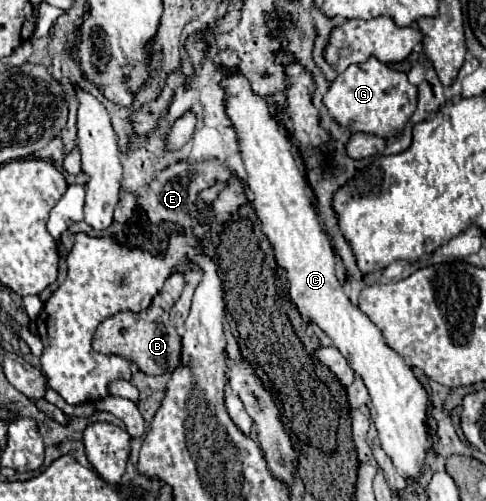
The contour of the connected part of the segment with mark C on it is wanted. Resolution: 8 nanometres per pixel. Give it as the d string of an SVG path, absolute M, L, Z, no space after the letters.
M232 49L218 51L214 57L222 73L222 87L226 89L226 115L236 129L240 155L246 167L246 181L254 193L254 211L262 221L262 231L274 247L276 263L286 271L290 299L306 321L316 323L346 357L350 369L364 379L372 399L372 421L380 433L380 443L386 455L394 461L398 473L414 479L424 465L430 451L430 435L426 431L428 395L404 363L400 353L394 353L382 331L350 303L336 273L336 257L330 239L320 227L314 213L314 199L308 193L306 173L298 169L292 159L292 141L284 127L276 121L270 105L252 87L248 77L238 73L240 57Z

